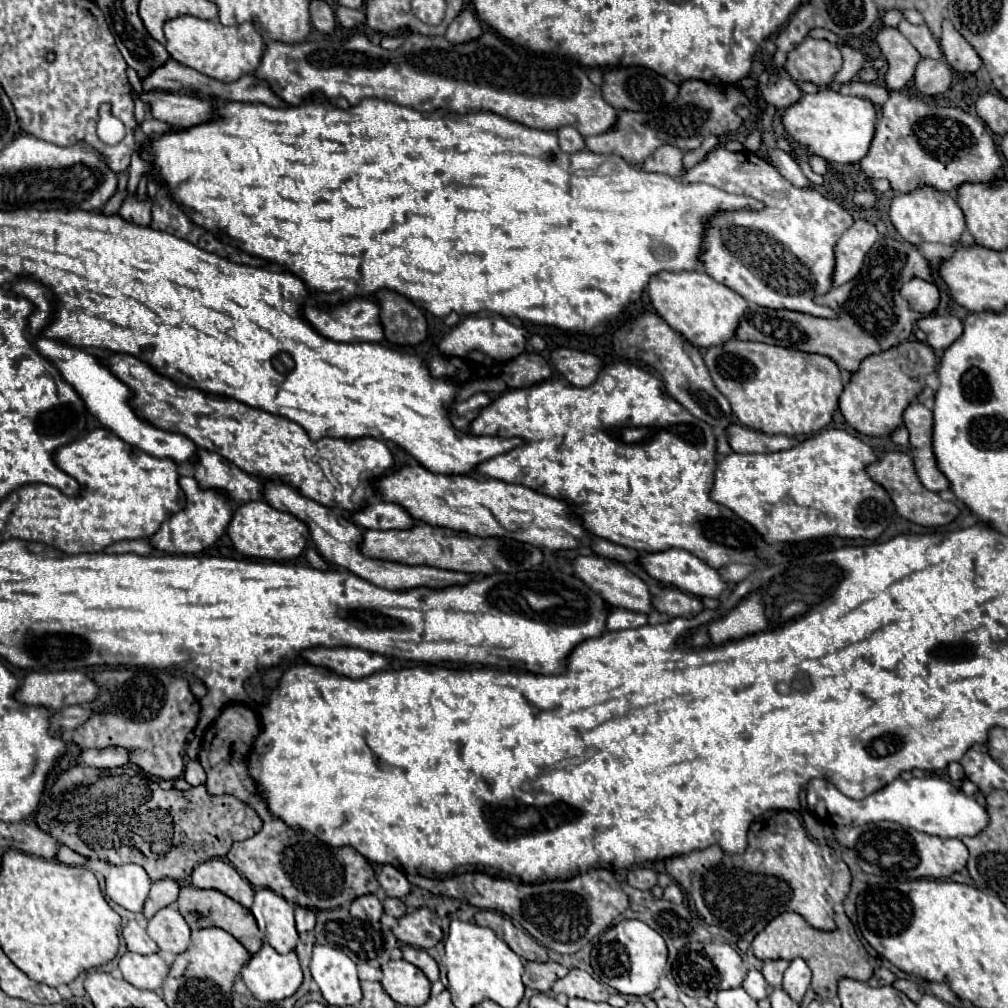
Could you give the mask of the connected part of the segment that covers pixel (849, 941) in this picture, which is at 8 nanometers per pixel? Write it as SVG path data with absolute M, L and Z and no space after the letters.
M781 913L773 921L769 921L767 927L753 939L751 949L753 949L755 957L761 961L795 959L795 957L801 957L803 961L807 961L809 969L813 971L811 987L823 999L835 997L837 983L841 977L867 981L875 969L875 959L865 951L865 947L859 941L855 927L851 923L841 925L841 929L835 929L835 931L819 931L819 929L813 929L797 913Z

